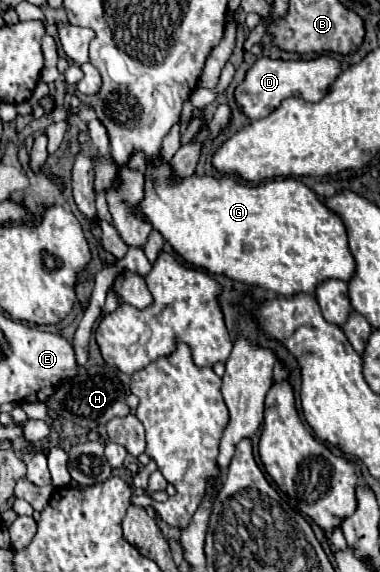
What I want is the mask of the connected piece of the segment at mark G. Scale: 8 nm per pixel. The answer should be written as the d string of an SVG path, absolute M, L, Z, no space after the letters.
M133 153L131 169L145 173L145 199L137 211L145 213L151 225L171 243L171 247L191 265L203 267L213 275L227 275L235 281L259 285L283 297L299 293L313 295L327 279L349 281L355 275L355 259L347 245L347 231L343 219L329 211L325 203L299 179L273 179L259 185L241 185L233 177L197 177L191 175L179 185L169 181L169 165L147 165L143 153Z

